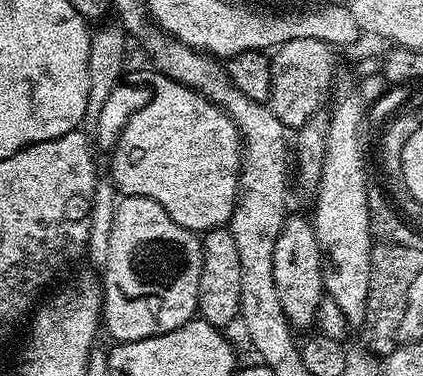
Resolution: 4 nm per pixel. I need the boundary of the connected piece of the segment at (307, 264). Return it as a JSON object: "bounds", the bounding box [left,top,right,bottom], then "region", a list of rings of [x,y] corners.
{"bounds":[273,215,325,329],"region":[[[288,215],[281,226],[281,234],[277,234],[277,246],[273,246],[273,282],[277,286],[277,298],[281,302],[281,310],[285,310],[285,318],[292,329],[311,328],[315,323],[317,306],[325,295],[323,291],[323,255],[317,242],[314,223],[303,216]]]}

